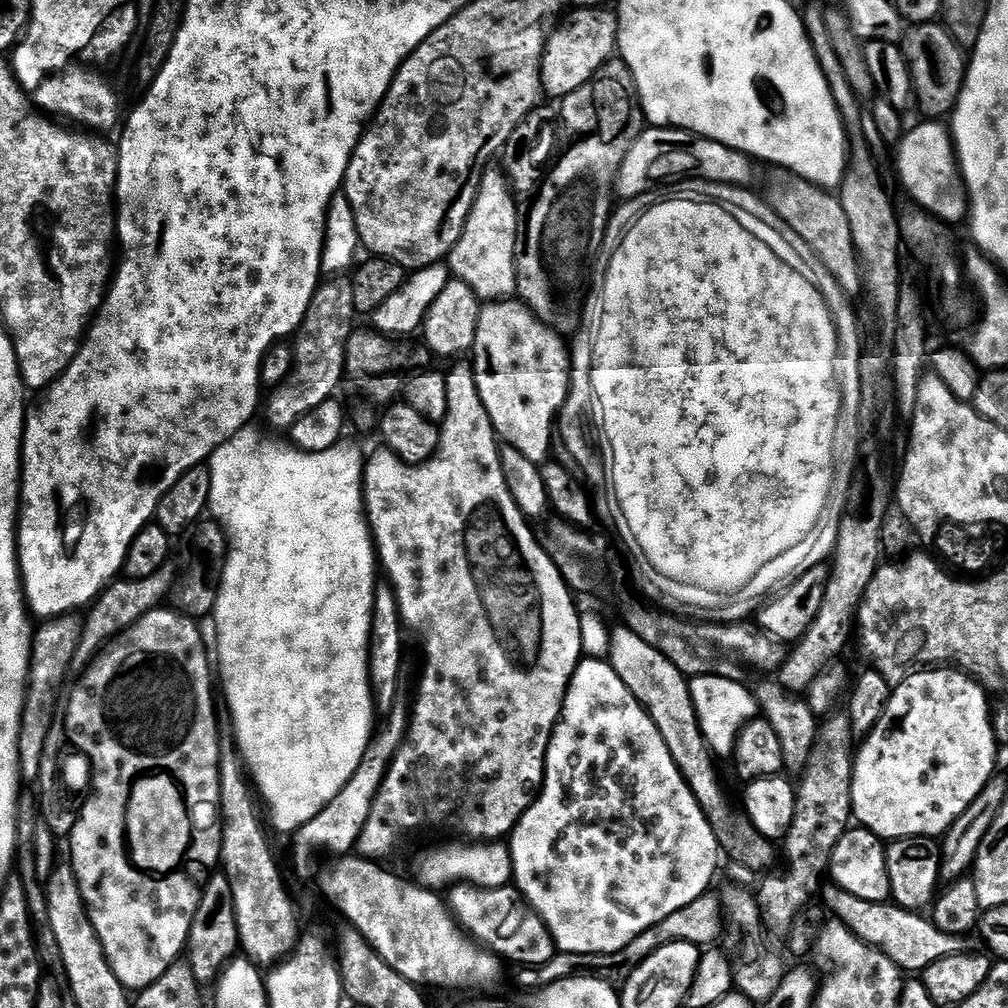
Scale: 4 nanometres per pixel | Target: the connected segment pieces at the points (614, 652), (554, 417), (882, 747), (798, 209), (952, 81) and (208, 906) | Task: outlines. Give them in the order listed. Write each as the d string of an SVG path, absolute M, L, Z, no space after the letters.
M621 628L615 635L611 635L607 645L607 659L612 669L622 678L622 682L638 698L638 702L650 714L654 726L658 726L658 734L666 741L670 750L670 758L674 758L674 766L686 778L694 798L698 798L698 806L706 814L714 834L718 838L723 855L729 861L741 863L751 872L764 874L768 867L776 860L777 845L767 840L764 835L748 821L747 815L739 807L732 805L724 784L720 781L720 772L716 769L717 761L714 753L708 747L706 738L699 728L698 714L695 713L694 702L691 698L689 677L683 676L658 649L651 648L646 642L627 628Z
M503 298L481 307L470 353L478 394L497 437L539 465L549 459L551 430L557 427L568 394L572 357L564 340L561 333L544 323L523 300Z
M932 666L927 670L916 670L907 676L902 683L895 685L891 689L888 704L884 708L878 726L874 726L872 733L859 745L860 752L858 748L854 756L852 766L852 814L855 823L861 828L868 828L875 836L879 836L885 842L910 838L911 836L943 837L944 833L951 828L952 823L971 806L974 798L978 798L978 794L982 794L982 790L989 780L993 779L994 773L997 771L995 768L998 745L996 735L992 729L993 709L988 708L988 699L990 699L989 693L973 677L969 676L967 672L959 671L952 666Z
M778 170L774 174L766 203L772 207L774 214L778 214L778 218L782 218L782 222L786 222L786 226L790 226L790 230L794 230L794 234L801 236L810 245L845 294L859 293L861 276L857 248L852 243L850 222L846 218L846 210L842 210L839 195L787 170Z
M929 22L909 27L902 39L904 60L912 79L914 104L920 107L921 117L948 118L956 111L960 91L966 79L966 54L947 32L943 23Z
M213 874L208 877L208 884L204 887L202 894L202 902L194 914L187 949L189 963L195 970L196 979L201 982L218 981L224 969L241 951L238 918L234 914L234 894L230 890L230 882L222 874Z

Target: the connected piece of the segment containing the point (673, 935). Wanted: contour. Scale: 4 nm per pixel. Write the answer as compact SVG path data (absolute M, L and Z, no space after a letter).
M684 909L670 914L670 918L666 918L660 924L655 924L650 930L646 930L641 936L634 938L634 942L630 942L630 946L626 946L620 952L614 954L570 954L557 951L556 956L550 958L550 962L539 965L535 970L525 971L528 973L525 974L524 980L528 984L532 984L531 986L543 986L550 982L558 982L567 976L597 976L600 980L606 980L613 986L620 986L628 979L635 965L641 964L647 956L654 954L654 950L674 942L689 942L688 936L684 936Z

